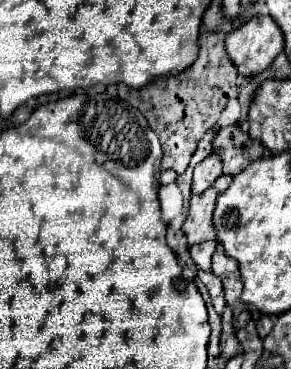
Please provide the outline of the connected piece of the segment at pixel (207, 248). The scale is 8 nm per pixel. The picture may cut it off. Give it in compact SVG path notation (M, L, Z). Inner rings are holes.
M202 240L200 244L190 246L190 256L196 262L196 266L200 266L202 270L210 270L210 264L212 264L210 258L214 254L214 248L216 248L214 240Z

